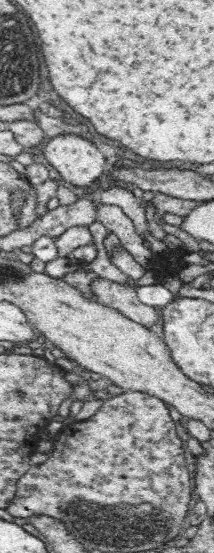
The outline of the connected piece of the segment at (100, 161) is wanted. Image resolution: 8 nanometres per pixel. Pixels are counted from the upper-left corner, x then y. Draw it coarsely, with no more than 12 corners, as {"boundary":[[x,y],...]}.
{"boundary":[[87,137],[50,138],[41,156],[67,183],[89,187],[106,171]]}

